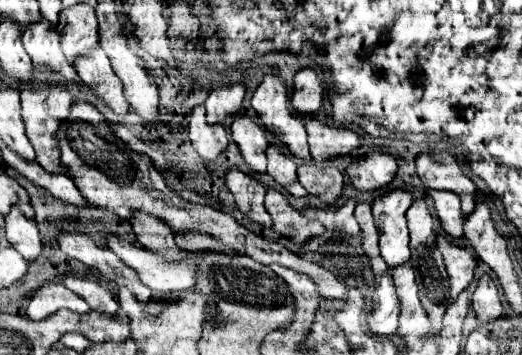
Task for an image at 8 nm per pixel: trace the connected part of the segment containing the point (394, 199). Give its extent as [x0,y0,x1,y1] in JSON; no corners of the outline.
[372,188,414,268]

